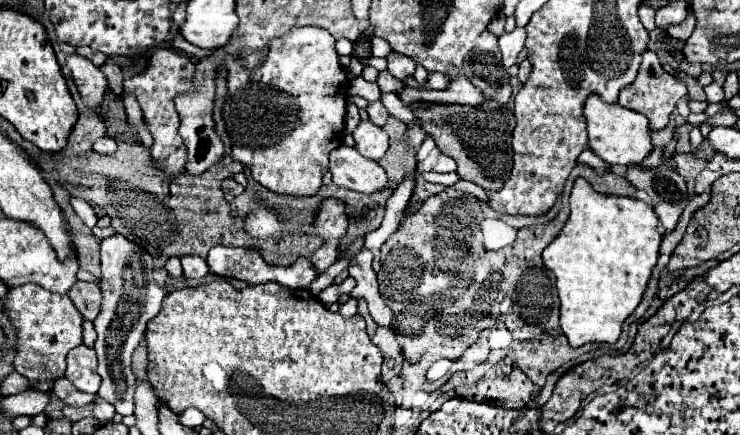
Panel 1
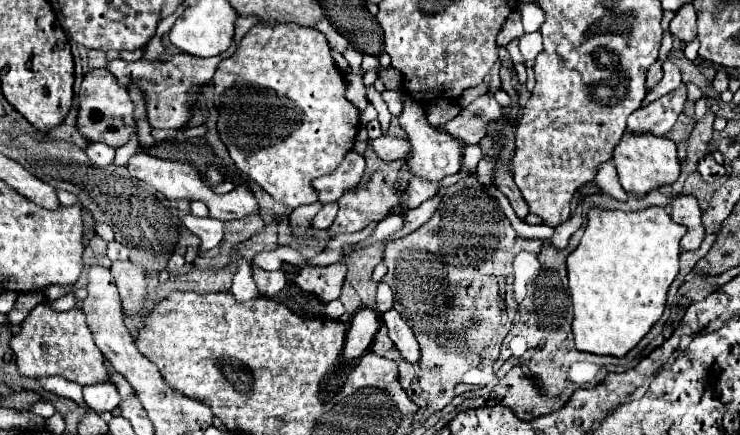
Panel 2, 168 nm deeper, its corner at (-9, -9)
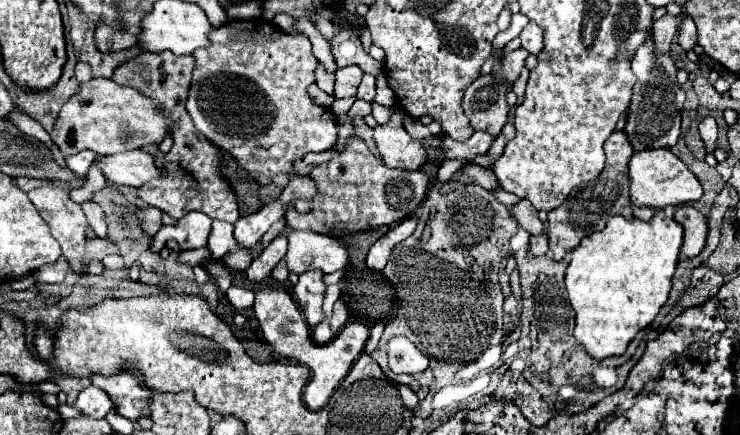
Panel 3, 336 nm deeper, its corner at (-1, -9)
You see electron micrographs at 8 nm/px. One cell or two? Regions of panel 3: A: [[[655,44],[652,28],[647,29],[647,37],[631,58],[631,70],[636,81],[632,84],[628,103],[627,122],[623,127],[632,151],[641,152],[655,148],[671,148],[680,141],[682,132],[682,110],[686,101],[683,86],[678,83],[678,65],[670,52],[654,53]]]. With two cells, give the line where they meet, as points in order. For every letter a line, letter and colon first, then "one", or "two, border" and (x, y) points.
A: one

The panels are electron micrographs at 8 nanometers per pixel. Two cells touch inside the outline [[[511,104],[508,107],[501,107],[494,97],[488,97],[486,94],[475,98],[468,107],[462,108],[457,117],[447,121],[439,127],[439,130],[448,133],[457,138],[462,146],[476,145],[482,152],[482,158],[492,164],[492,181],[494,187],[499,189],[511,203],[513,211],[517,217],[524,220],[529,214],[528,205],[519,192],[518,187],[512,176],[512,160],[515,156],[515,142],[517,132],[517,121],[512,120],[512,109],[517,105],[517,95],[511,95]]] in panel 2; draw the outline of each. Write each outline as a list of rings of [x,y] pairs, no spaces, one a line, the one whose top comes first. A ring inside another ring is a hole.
[[[513,93],[510,100],[511,104],[508,107],[502,107],[501,117],[487,124],[486,134],[477,142],[476,146],[480,148],[482,158],[492,164],[492,181],[494,182],[494,187],[499,189],[509,199],[509,203],[511,203],[511,207],[513,207],[513,211],[515,211],[517,217],[520,220],[524,220],[529,214],[528,205],[525,204],[512,176],[512,160],[513,156],[515,156],[517,132],[517,121],[512,120],[512,109],[517,105],[517,95]]]
[[[485,94],[462,108],[457,117],[441,125],[439,130],[457,138],[462,146],[476,145],[486,134],[487,124],[499,119],[501,113],[502,107],[494,97]]]

